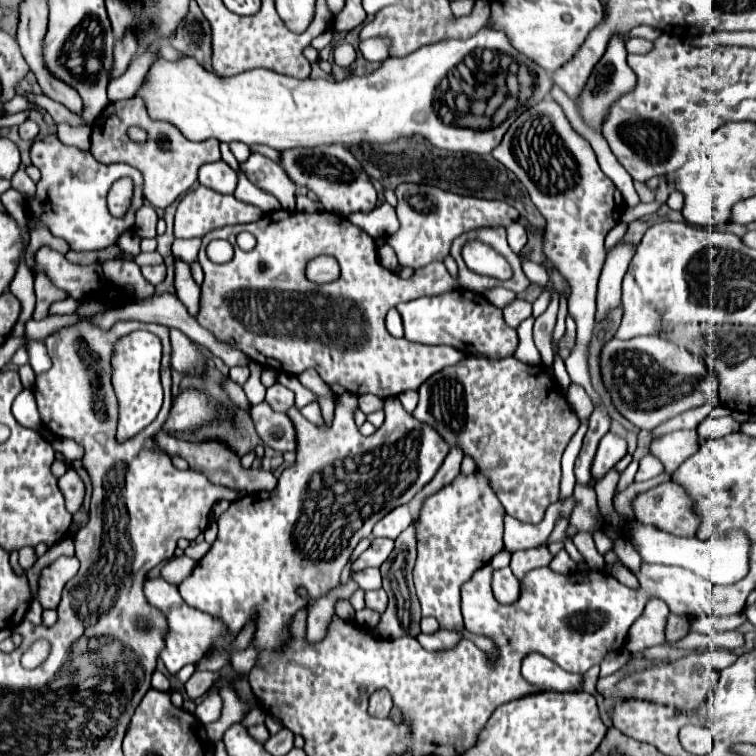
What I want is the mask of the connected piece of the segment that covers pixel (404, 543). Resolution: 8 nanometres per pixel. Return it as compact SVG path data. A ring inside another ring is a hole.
M415 521L409 525L397 539L395 539L395 549L391 551L391 557L381 565L381 575L383 575L383 589L389 595L389 607L379 619L379 633L381 637L417 637L421 633L419 621L421 621L421 609L419 609L419 599L413 589L413 565L415 565L415 555L417 555L417 537L415 537Z

